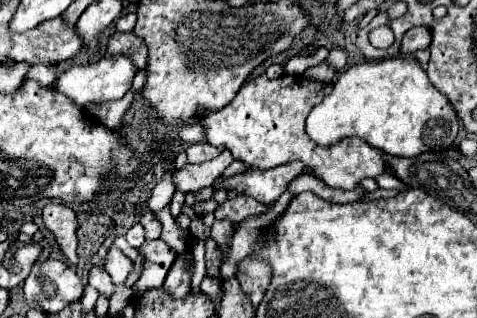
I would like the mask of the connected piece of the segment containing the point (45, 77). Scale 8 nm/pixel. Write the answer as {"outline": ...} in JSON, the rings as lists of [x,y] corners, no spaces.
{"outline":[[[40,64],[40,66],[32,66],[28,72],[28,78],[38,80],[42,86],[52,86],[54,78],[56,78],[56,64]]]}

